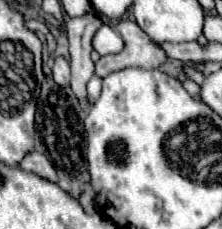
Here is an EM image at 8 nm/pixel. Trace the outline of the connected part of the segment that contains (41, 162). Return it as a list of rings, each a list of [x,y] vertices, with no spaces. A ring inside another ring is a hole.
[[[28,152],[28,154],[20,160],[18,166],[20,166],[22,170],[36,172],[38,176],[44,176],[44,178],[48,178],[48,180],[52,180],[52,182],[58,182],[56,172],[54,172],[54,166],[50,164],[50,160],[48,160],[46,156],[42,156],[42,154],[38,154],[38,152]]]

